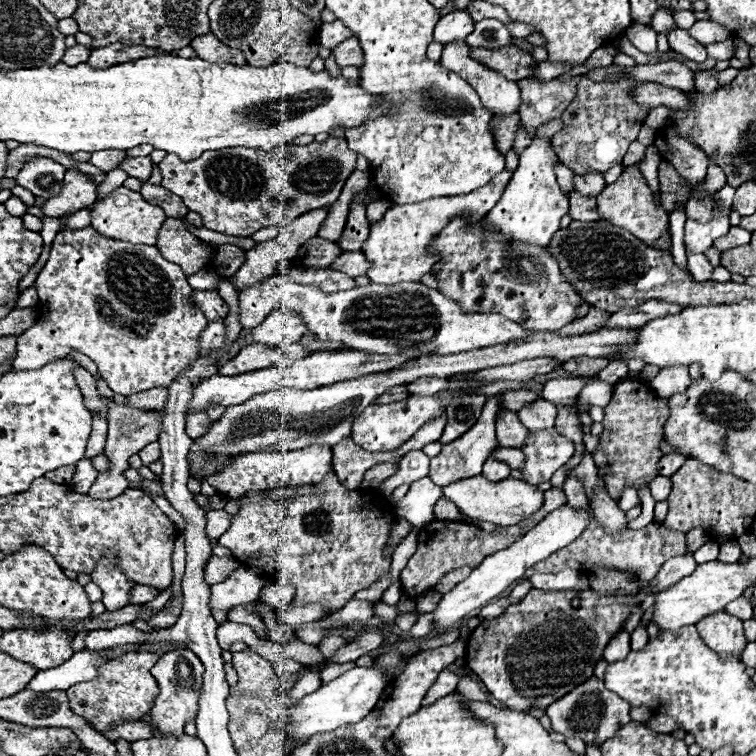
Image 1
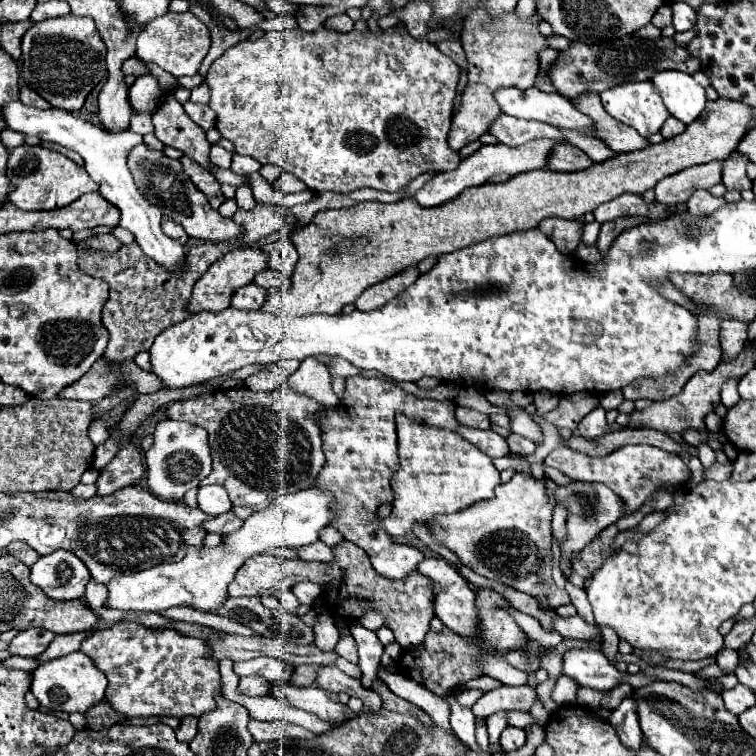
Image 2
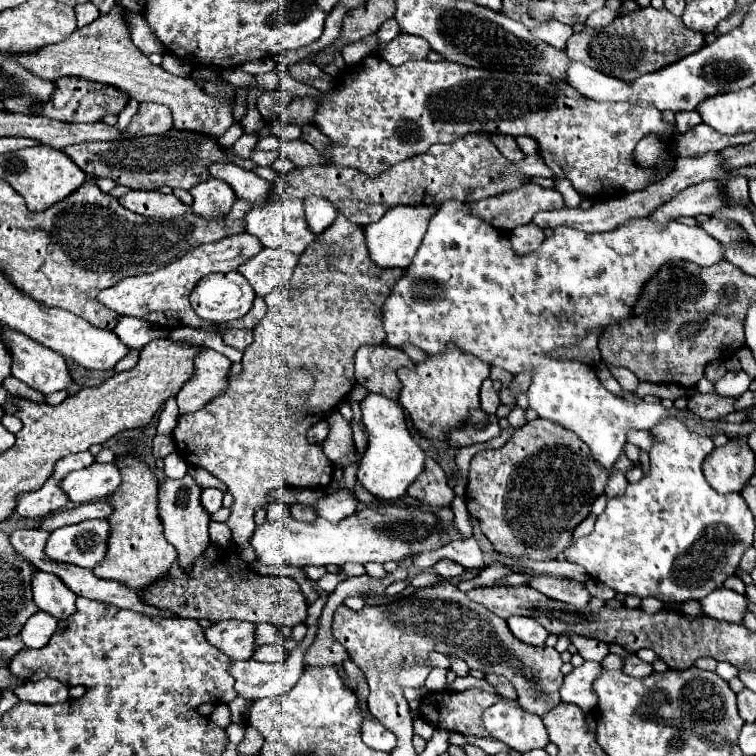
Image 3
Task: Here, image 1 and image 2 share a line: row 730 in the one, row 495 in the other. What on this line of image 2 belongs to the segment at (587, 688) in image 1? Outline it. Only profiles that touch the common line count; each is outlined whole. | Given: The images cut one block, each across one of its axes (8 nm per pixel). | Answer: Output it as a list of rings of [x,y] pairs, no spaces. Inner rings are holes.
[[[574,482],[574,484],[568,484],[568,486],[556,488],[554,490],[554,496],[568,510],[568,522],[566,522],[568,536],[562,542],[562,552],[564,552],[566,558],[570,558],[572,554],[580,552],[592,538],[598,536],[598,532],[602,532],[606,526],[618,522],[618,518],[624,514],[624,508],[620,504],[620,498],[612,490],[608,490],[608,486],[602,486],[602,484]]]

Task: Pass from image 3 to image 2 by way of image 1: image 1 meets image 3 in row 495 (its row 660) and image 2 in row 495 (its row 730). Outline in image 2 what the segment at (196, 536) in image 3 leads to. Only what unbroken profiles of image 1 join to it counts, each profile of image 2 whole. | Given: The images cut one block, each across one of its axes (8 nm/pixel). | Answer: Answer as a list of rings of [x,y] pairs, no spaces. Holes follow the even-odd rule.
[[[162,420],[154,432],[154,444],[146,452],[146,482],[154,496],[162,500],[178,500],[190,488],[196,488],[212,470],[212,456],[208,448],[208,432],[190,422]]]

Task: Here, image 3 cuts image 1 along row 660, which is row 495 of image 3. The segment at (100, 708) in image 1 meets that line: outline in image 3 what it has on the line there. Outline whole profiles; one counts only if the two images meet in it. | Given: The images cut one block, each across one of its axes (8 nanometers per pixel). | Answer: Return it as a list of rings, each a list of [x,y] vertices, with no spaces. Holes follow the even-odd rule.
[[[126,452],[124,458],[116,458],[116,466],[120,468],[122,484],[116,492],[112,492],[112,496],[106,498],[108,504],[112,504],[112,516],[108,516],[112,528],[108,540],[108,556],[104,556],[104,564],[98,564],[94,568],[94,574],[98,578],[124,582],[134,590],[142,590],[168,574],[168,568],[176,560],[178,552],[164,538],[162,522],[156,508],[158,480],[154,472],[130,452]]]

